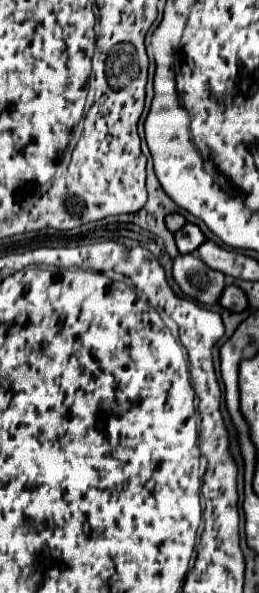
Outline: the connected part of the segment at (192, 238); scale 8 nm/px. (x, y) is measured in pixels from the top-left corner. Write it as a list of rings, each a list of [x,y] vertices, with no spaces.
[[[187,223],[183,229],[179,229],[175,233],[175,243],[177,243],[179,253],[193,253],[203,241],[205,241],[205,237],[203,237],[201,229],[193,223]]]

